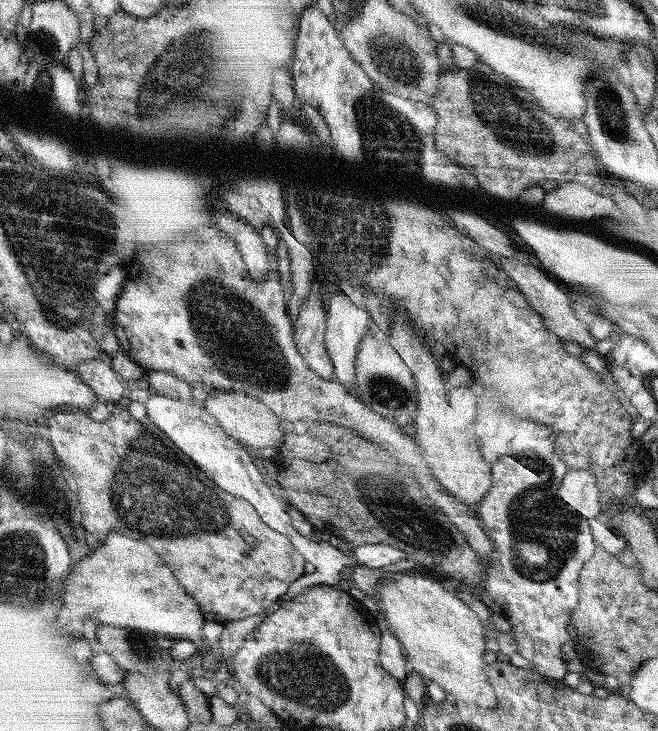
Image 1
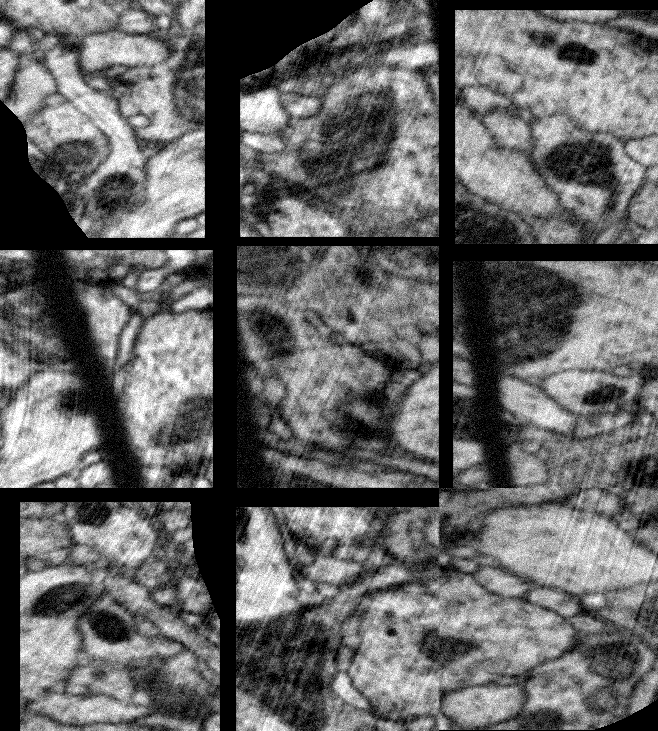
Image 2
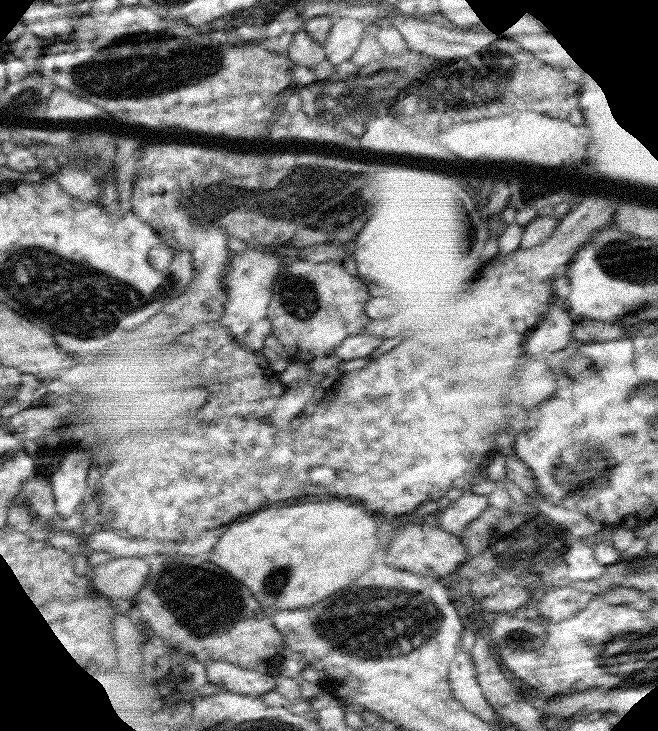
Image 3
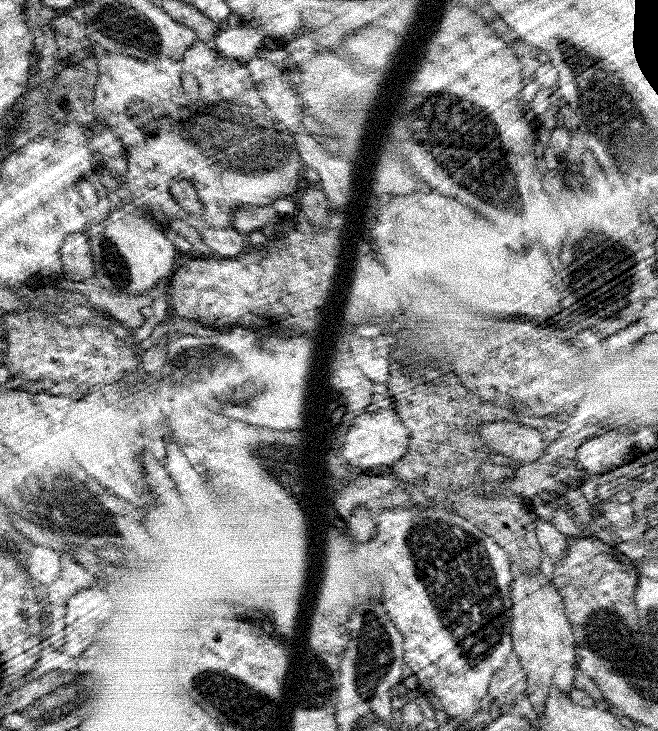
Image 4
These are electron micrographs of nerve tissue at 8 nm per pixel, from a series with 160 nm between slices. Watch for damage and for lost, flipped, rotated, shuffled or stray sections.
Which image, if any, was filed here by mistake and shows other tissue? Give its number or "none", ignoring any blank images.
none

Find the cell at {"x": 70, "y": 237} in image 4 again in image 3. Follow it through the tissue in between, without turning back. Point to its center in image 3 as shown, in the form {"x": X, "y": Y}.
{"x": 642, "y": 218}

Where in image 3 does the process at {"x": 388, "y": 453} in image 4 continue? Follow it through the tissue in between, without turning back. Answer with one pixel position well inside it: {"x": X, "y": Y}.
{"x": 249, "y": 276}

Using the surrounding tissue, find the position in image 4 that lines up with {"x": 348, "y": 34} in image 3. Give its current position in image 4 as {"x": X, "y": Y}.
{"x": 78, "y": 613}

